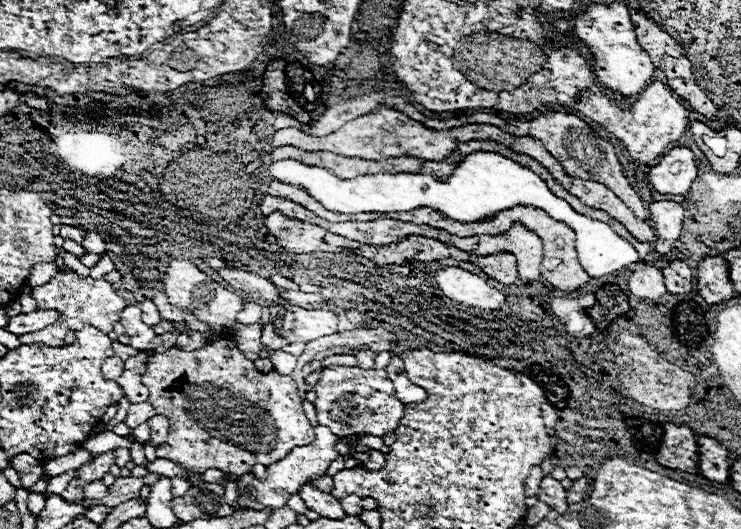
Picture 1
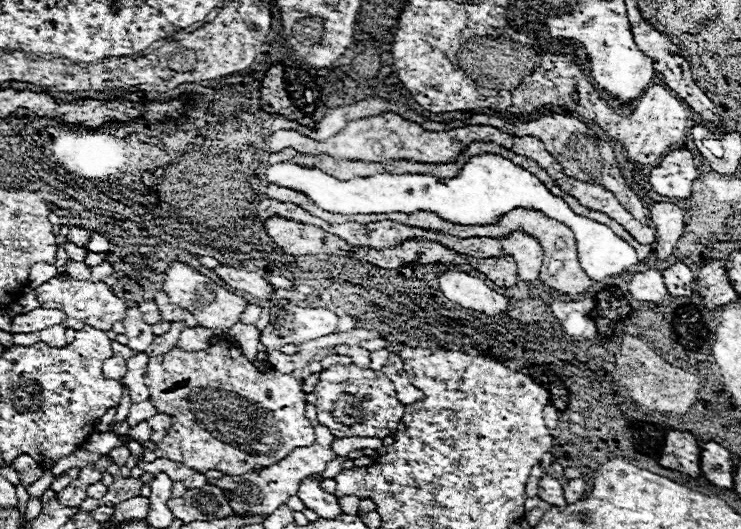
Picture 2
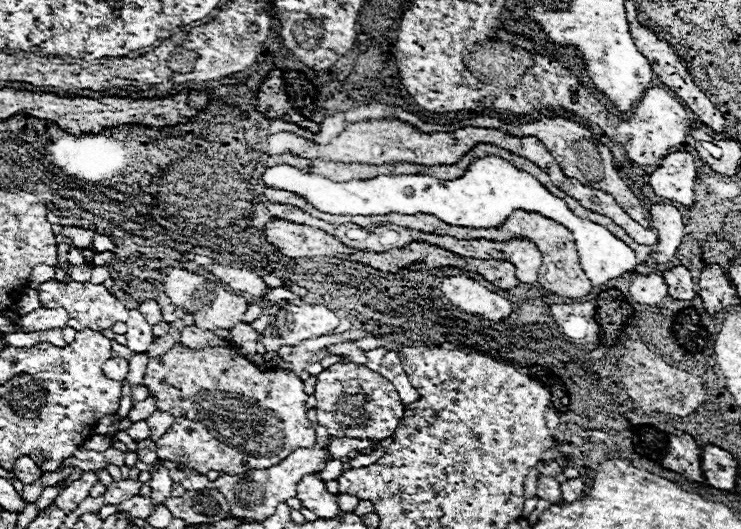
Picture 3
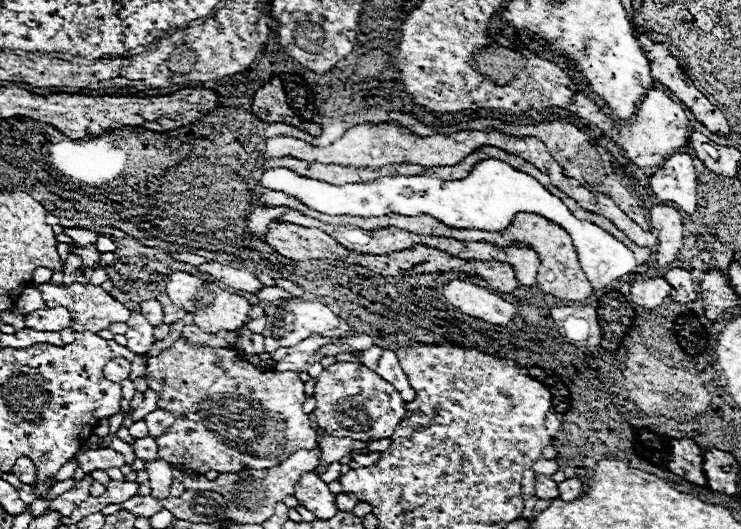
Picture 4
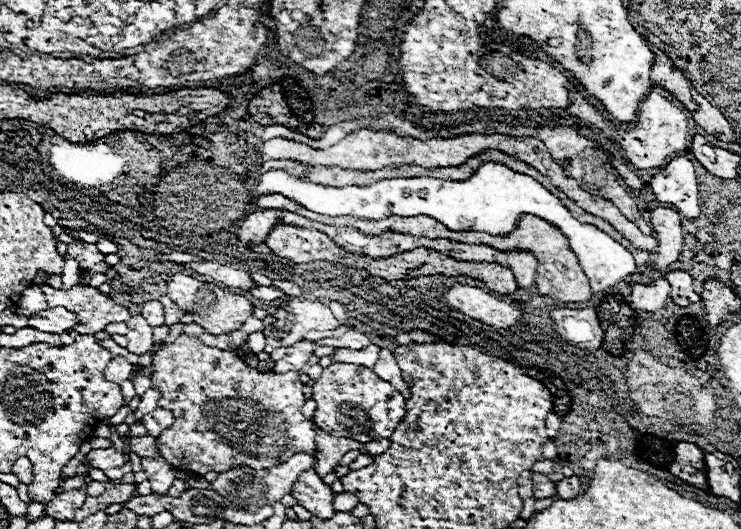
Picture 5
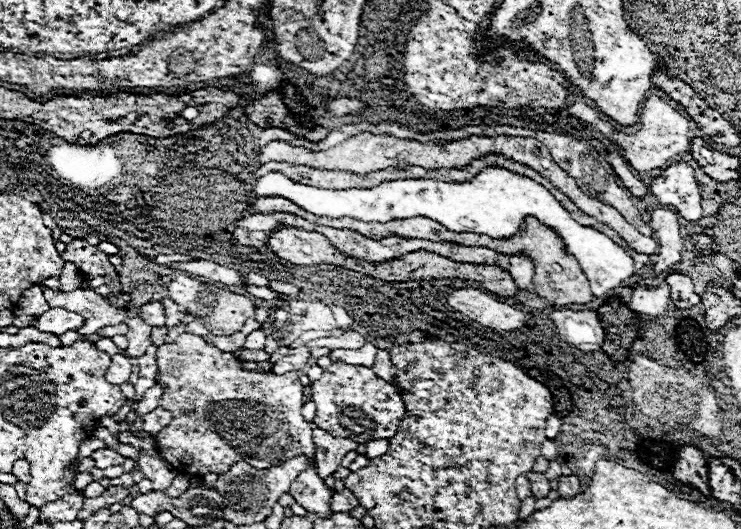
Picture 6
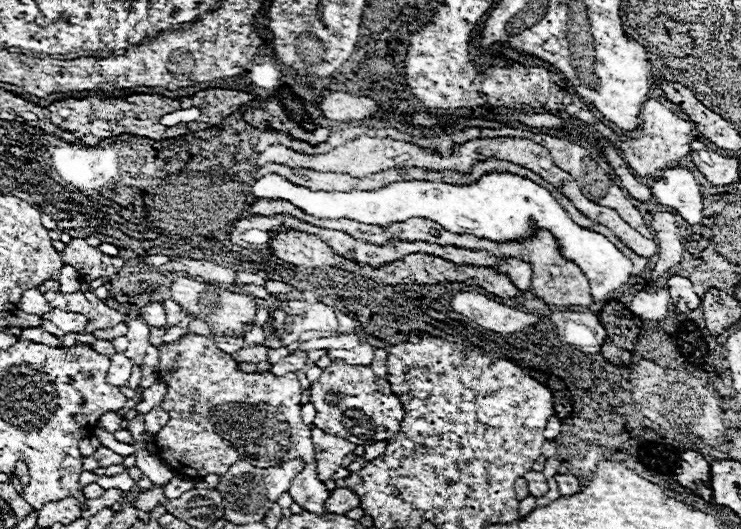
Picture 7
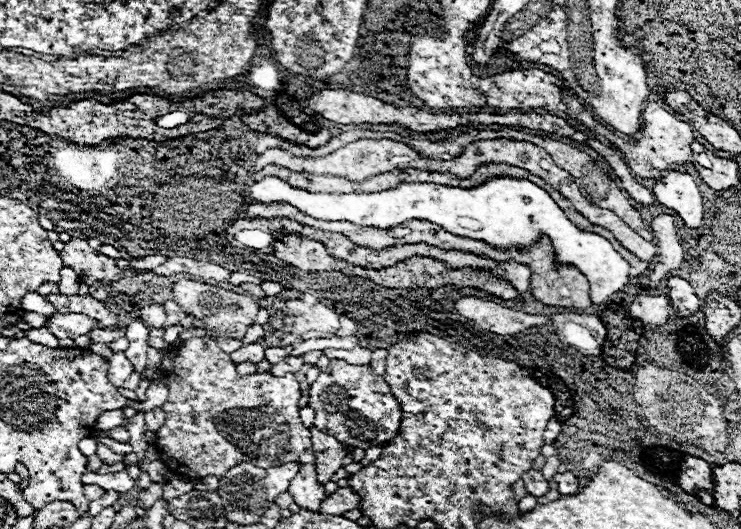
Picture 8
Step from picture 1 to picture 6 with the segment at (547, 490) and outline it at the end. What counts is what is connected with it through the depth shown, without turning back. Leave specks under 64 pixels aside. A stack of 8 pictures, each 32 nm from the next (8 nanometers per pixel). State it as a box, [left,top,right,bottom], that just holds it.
[528,472,550,498]

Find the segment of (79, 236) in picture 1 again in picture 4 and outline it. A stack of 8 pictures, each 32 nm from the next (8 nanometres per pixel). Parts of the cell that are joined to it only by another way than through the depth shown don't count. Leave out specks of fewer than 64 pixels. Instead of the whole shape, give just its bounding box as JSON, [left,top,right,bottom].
[63,228,98,246]

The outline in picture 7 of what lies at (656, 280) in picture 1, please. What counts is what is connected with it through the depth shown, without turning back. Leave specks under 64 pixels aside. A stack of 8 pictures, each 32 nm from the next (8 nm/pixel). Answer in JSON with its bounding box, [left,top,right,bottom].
[628,288,670,322]

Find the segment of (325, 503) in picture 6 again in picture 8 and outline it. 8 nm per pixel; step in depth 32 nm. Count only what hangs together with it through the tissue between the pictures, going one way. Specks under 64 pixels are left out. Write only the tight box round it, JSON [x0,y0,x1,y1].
[156,338,326,512]

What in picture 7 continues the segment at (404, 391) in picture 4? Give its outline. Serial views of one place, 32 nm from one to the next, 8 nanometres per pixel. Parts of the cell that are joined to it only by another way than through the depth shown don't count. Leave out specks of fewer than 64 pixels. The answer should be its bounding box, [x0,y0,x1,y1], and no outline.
[372,348,388,378]

